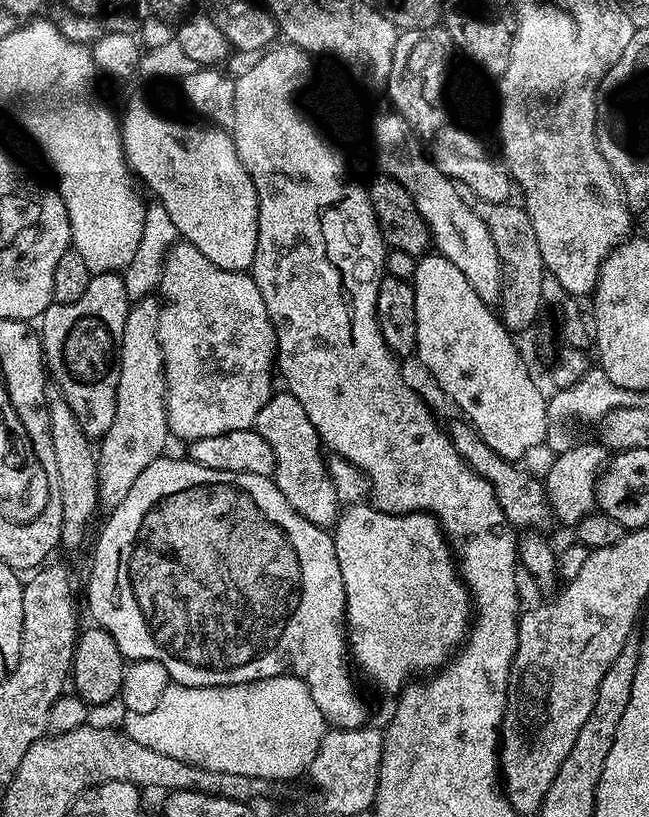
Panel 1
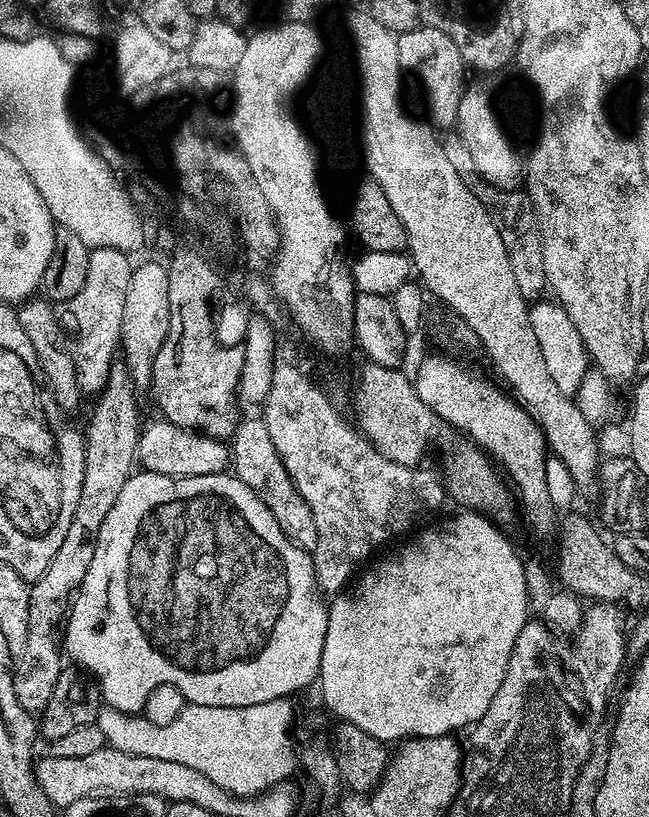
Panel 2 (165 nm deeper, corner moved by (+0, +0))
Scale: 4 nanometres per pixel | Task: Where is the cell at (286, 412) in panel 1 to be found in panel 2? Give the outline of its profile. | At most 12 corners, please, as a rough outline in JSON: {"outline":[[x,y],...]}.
{"outline":[[241,419],[234,475],[298,547],[318,530],[263,419]]}

